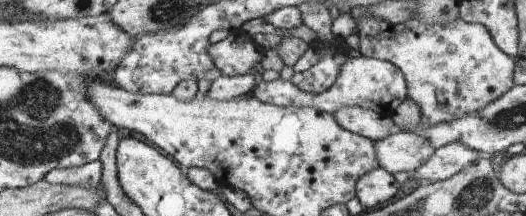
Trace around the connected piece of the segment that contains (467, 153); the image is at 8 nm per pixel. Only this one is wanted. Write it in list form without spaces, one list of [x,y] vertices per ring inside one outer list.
[[[461,141],[449,143],[436,149],[424,166],[410,171],[409,177],[420,179],[424,183],[437,181],[444,183],[452,175],[459,173],[461,169],[465,169],[467,165],[475,163],[482,157],[483,155],[479,151],[463,145]]]

